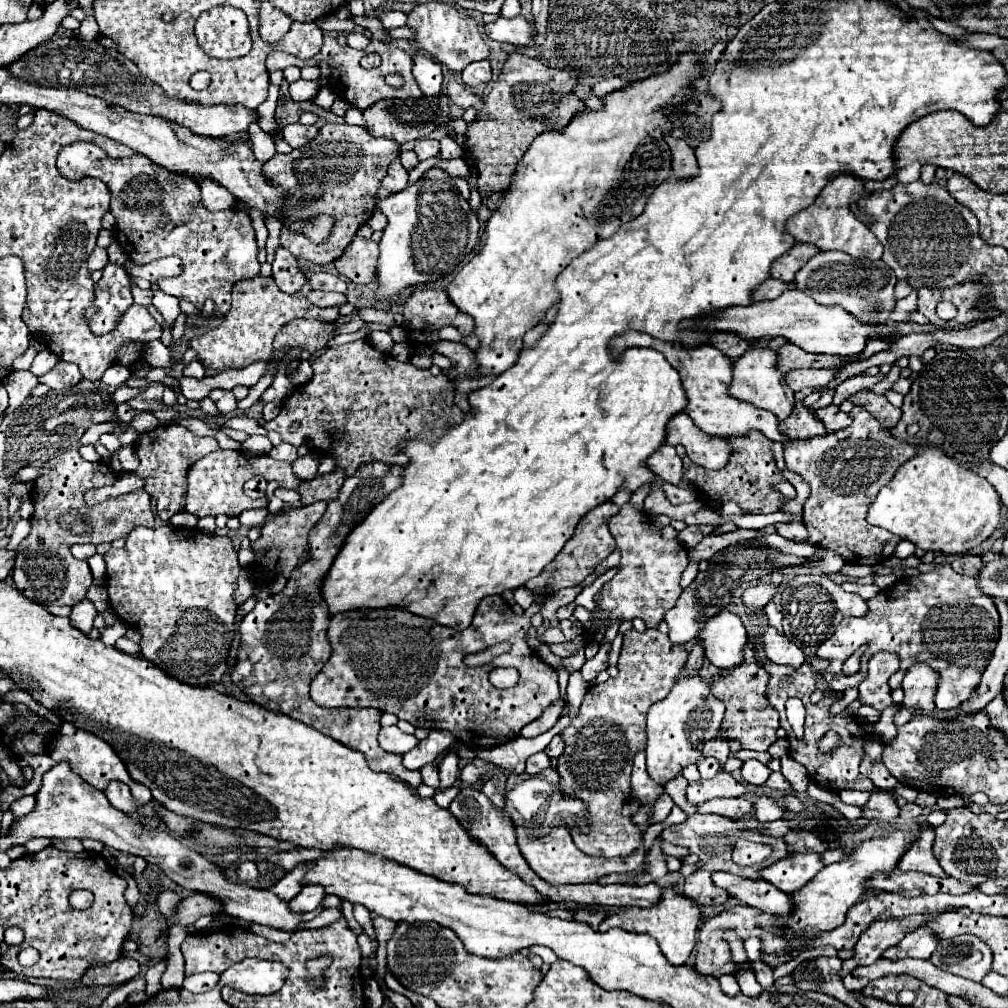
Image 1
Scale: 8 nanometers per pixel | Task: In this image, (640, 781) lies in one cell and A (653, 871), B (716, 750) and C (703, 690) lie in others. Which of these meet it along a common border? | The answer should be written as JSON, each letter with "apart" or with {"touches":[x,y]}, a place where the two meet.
{"A":"apart","B":"apart","C":{"touches":[648,772]}}

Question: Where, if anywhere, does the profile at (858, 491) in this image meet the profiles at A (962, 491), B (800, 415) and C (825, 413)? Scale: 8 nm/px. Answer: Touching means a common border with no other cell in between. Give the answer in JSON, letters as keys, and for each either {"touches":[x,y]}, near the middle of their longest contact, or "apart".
{"A":{"touches":[878,493]},"B":{"touches":[806,437]},"C":{"touches":[844,427]}}

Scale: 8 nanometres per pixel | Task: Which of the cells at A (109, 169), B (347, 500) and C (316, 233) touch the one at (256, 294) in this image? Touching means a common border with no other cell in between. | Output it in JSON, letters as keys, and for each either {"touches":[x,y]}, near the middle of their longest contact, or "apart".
{"A":{"touches":[231,291]},"B":"apart","C":"apart"}

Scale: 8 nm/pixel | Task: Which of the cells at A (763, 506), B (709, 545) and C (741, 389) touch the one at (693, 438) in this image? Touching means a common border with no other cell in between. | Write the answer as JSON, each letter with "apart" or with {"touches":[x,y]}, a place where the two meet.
{"A":{"touches":[703,466]},"B":"apart","C":"apart"}

